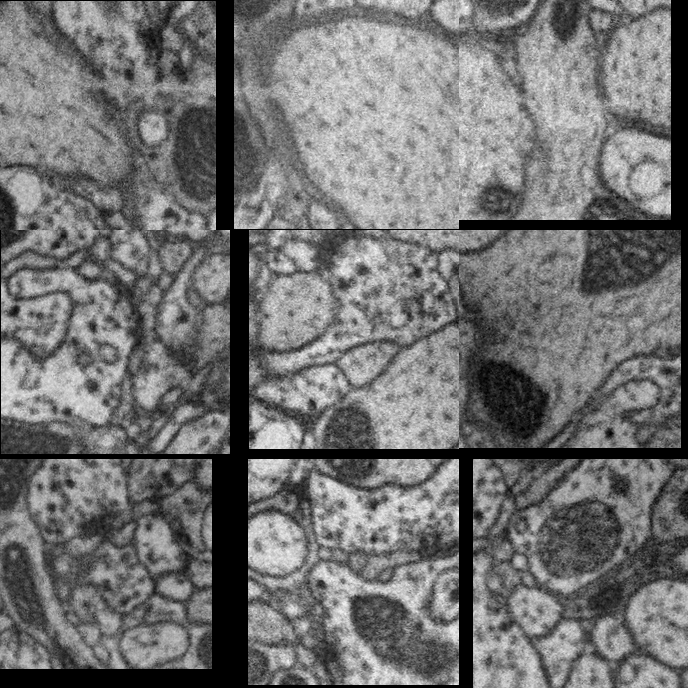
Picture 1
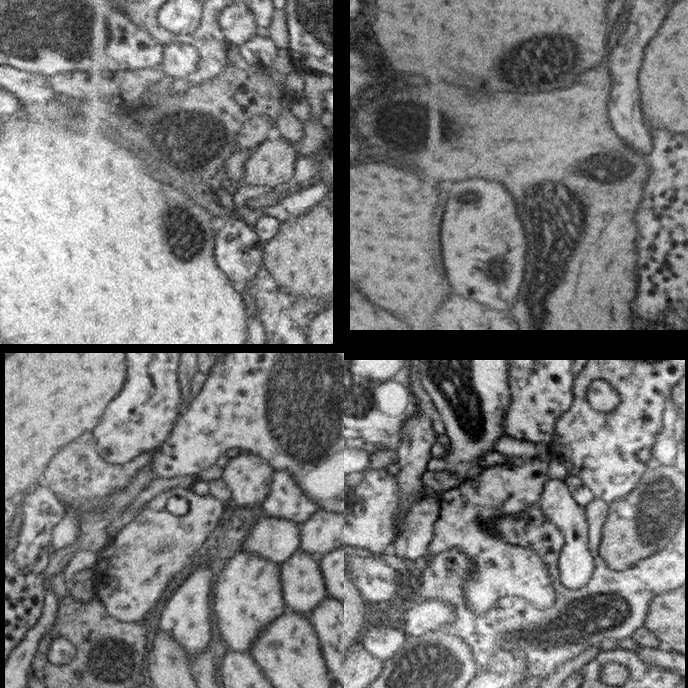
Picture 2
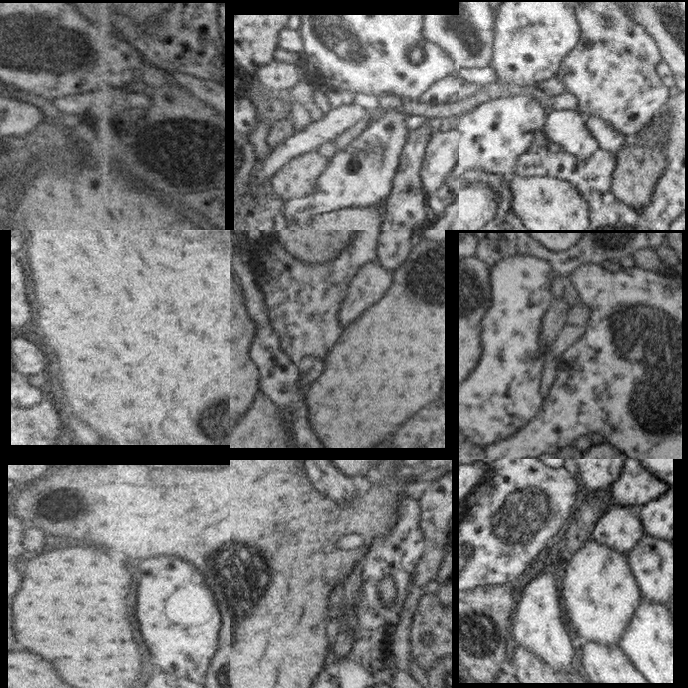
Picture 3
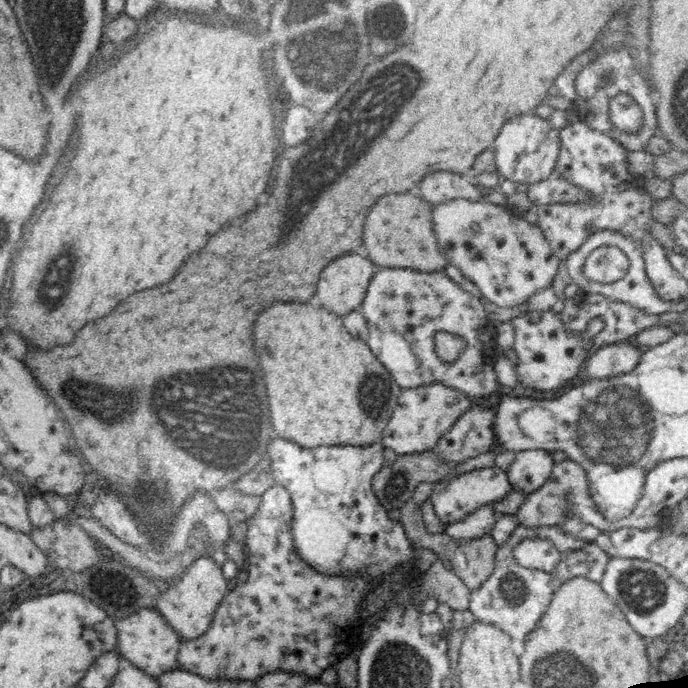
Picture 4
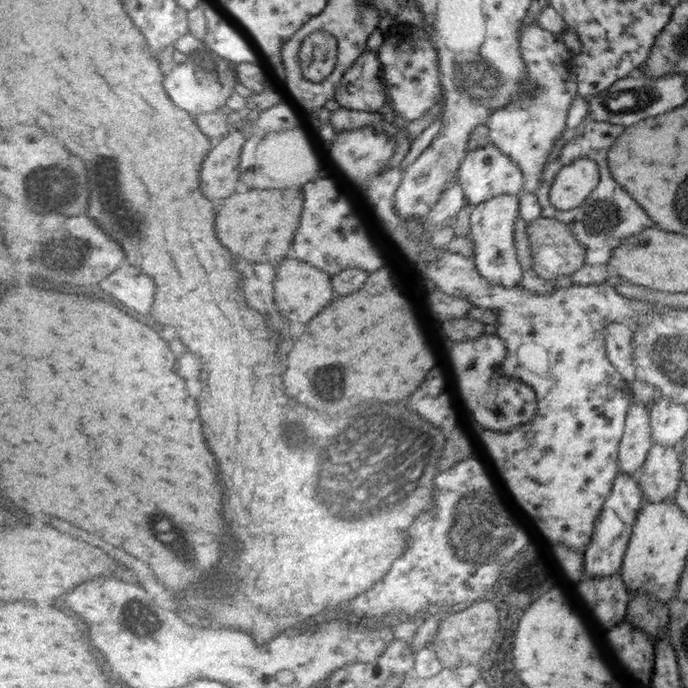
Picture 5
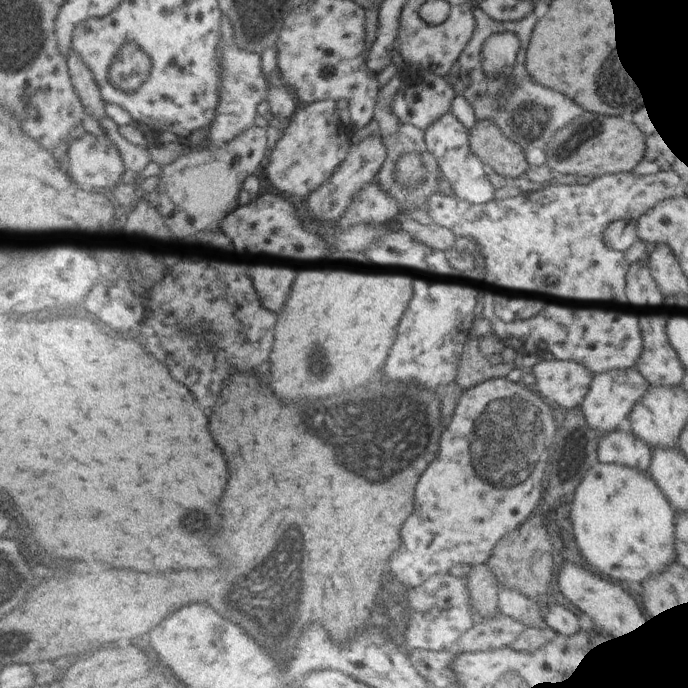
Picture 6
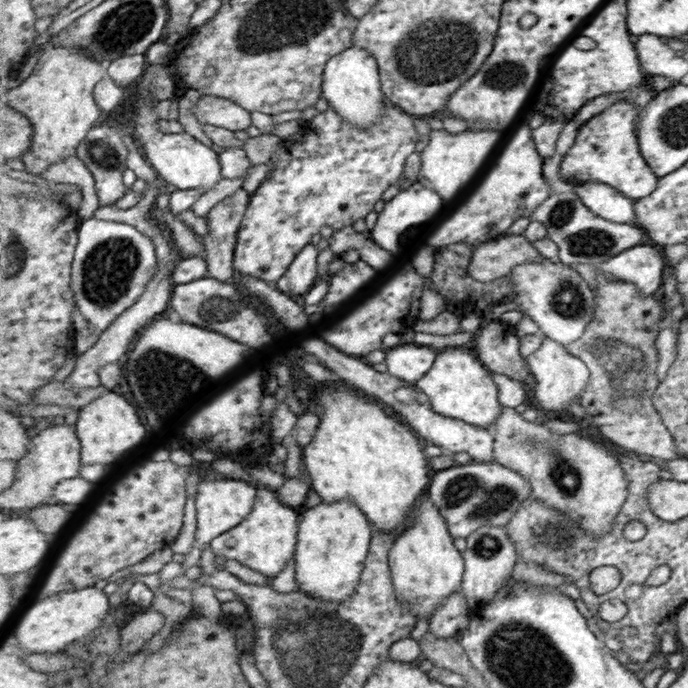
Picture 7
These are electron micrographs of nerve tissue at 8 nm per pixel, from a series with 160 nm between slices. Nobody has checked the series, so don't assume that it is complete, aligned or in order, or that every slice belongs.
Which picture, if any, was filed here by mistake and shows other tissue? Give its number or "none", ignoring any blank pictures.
7

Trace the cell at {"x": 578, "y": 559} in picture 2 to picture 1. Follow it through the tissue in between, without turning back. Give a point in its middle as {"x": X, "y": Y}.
{"x": 155, "y": 542}

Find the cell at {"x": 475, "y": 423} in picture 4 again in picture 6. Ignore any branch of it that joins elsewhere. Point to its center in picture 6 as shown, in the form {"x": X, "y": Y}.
{"x": 549, "y": 242}

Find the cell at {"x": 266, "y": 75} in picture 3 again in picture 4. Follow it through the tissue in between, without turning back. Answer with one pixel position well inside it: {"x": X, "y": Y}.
{"x": 527, "y": 147}

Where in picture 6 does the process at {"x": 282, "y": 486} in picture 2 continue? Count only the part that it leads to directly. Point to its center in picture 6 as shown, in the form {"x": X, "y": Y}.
{"x": 614, "y": 394}

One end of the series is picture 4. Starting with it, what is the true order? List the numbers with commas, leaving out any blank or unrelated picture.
4, 5, 6, 1, 3, 2

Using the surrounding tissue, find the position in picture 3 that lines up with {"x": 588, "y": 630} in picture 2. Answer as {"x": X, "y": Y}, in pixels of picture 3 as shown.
{"x": 599, "y": 258}

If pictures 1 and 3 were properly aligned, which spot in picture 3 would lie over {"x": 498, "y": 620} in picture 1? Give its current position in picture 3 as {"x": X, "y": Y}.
{"x": 616, "y": 443}

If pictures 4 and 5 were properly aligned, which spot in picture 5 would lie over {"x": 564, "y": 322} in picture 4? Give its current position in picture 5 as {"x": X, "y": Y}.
{"x": 353, "y": 104}

